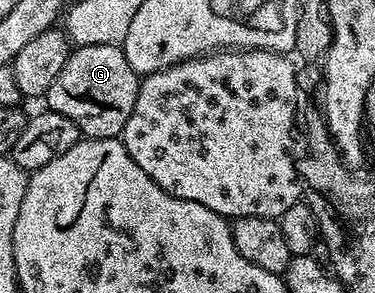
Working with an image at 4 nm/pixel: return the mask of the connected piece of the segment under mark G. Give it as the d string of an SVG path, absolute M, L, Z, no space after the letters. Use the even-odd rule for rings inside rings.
M120 44L116 45L78 45L70 52L67 63L63 63L63 71L55 75L55 83L45 92L43 101L52 112L67 115L71 123L78 125L86 138L115 137L120 138L125 129L127 119L131 119L131 111L135 107L135 99L141 82L139 74L127 63L127 55Z

